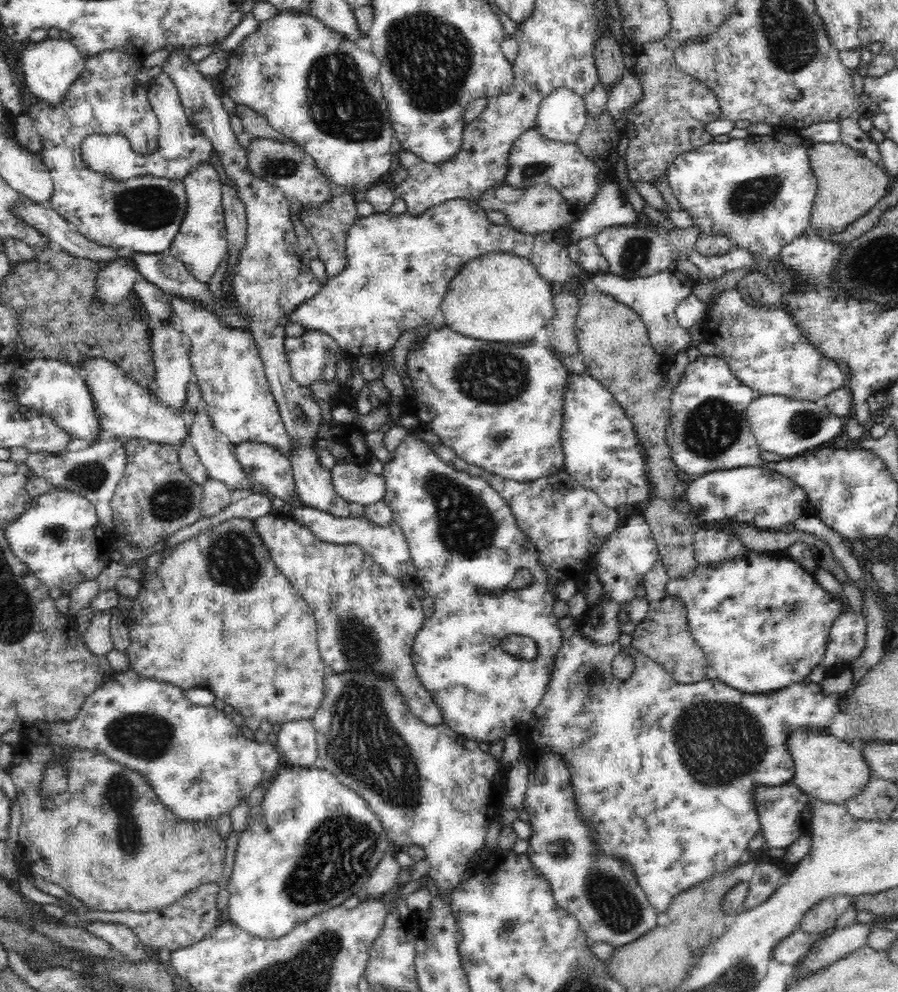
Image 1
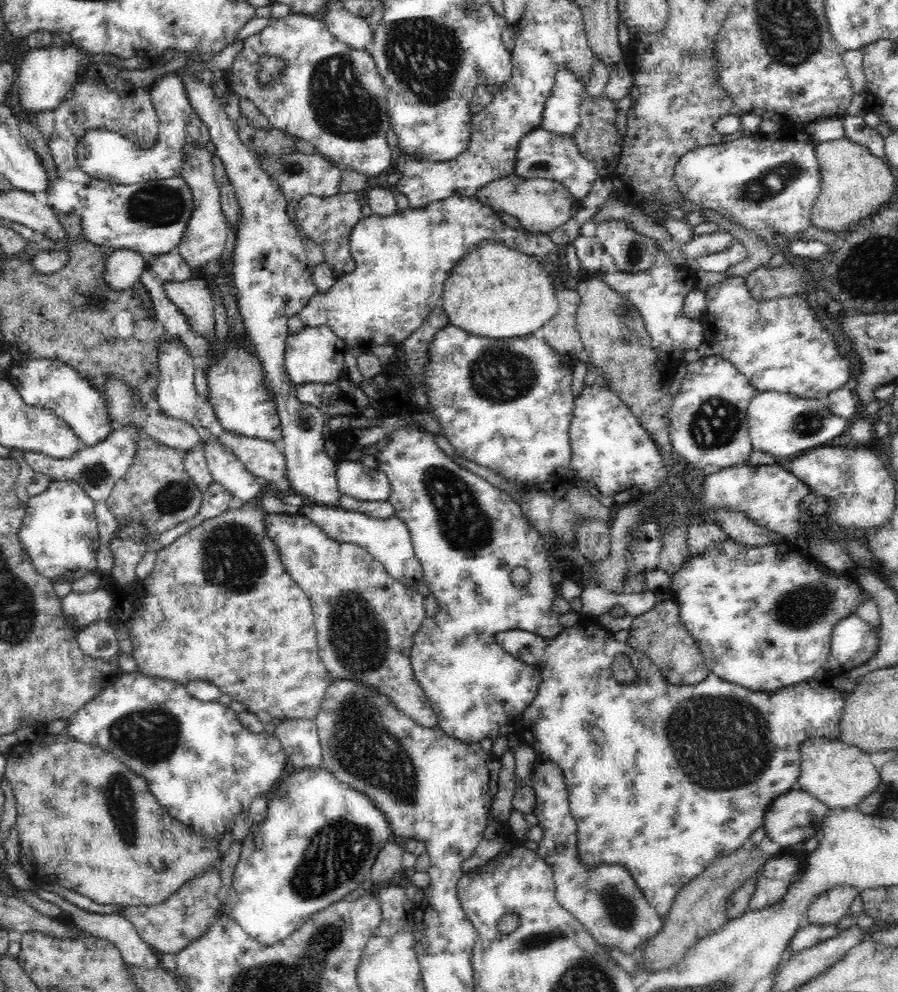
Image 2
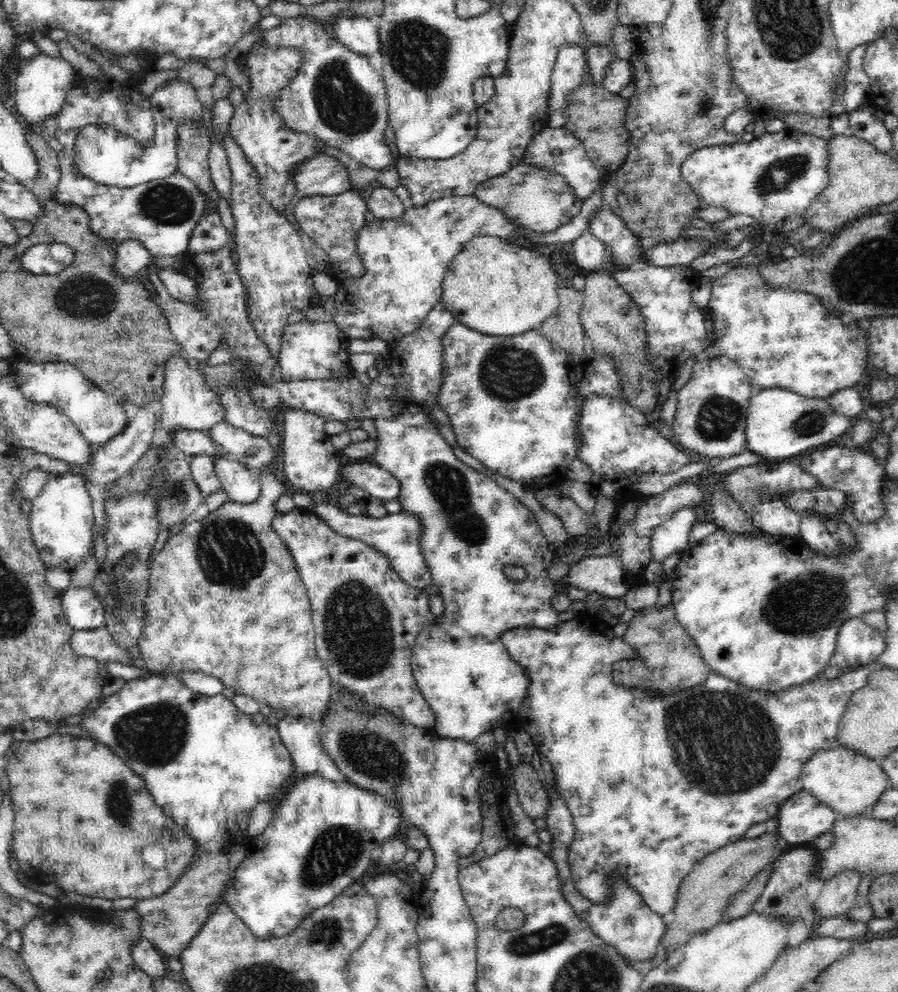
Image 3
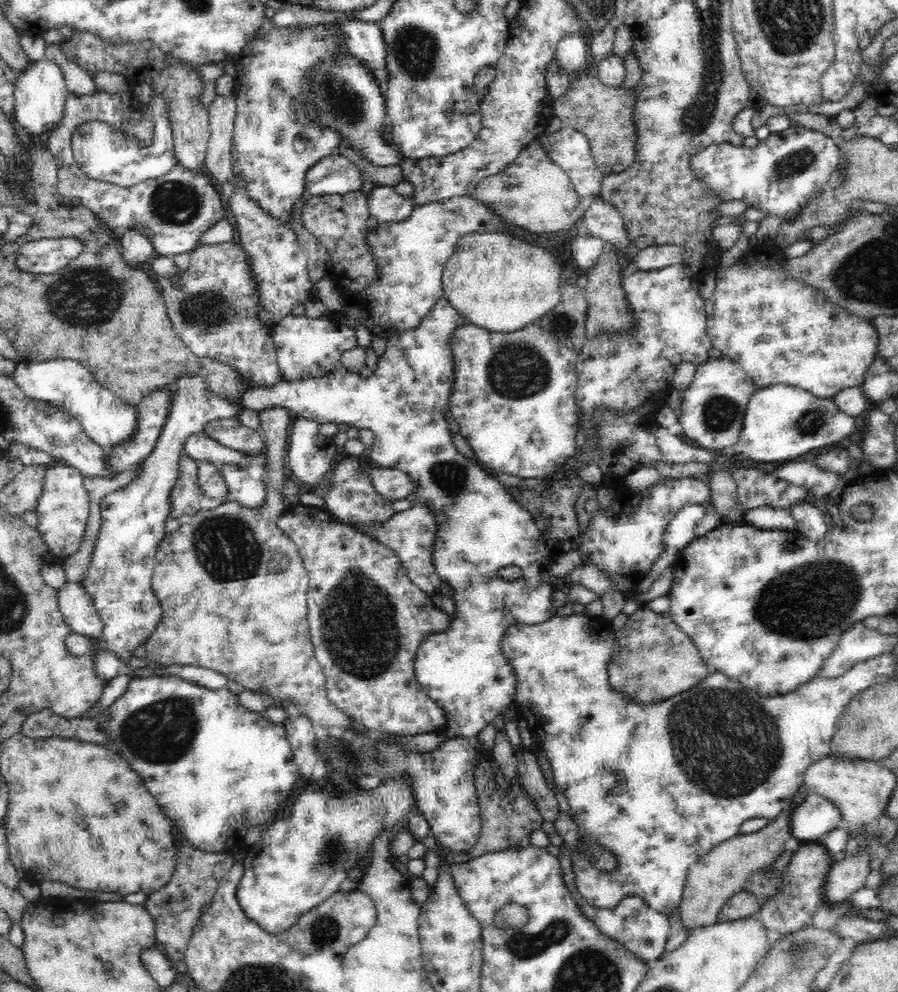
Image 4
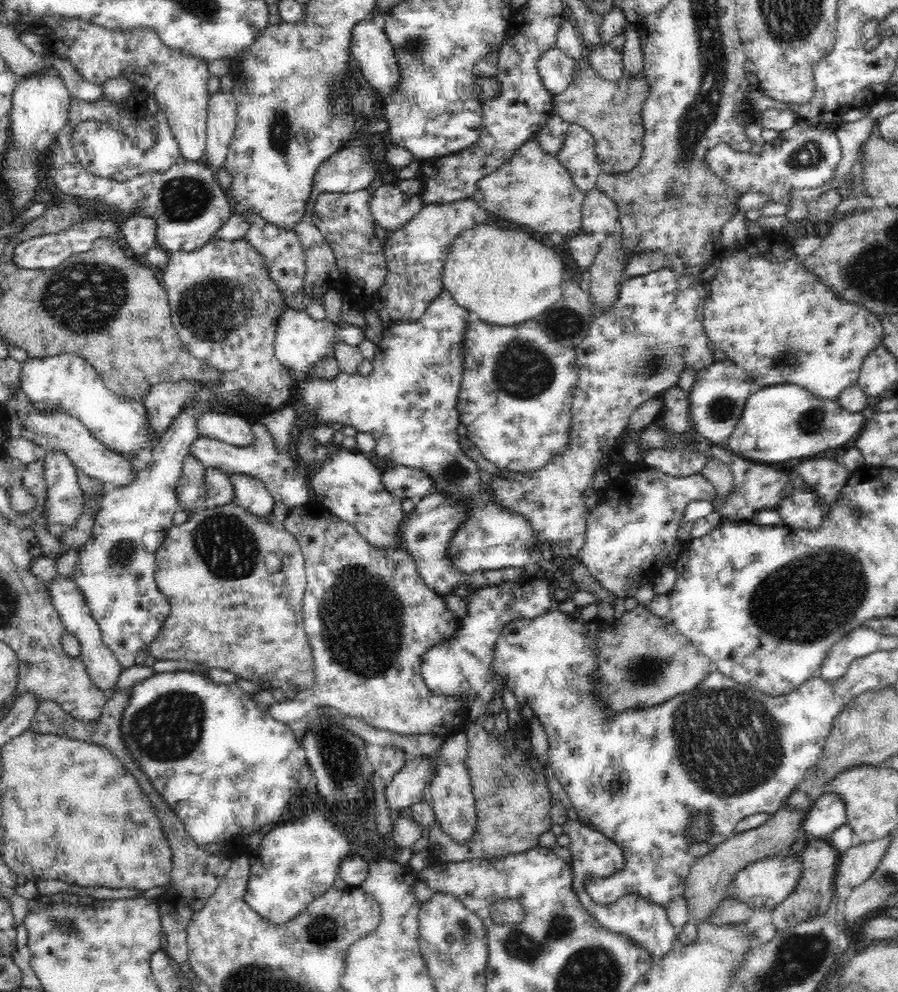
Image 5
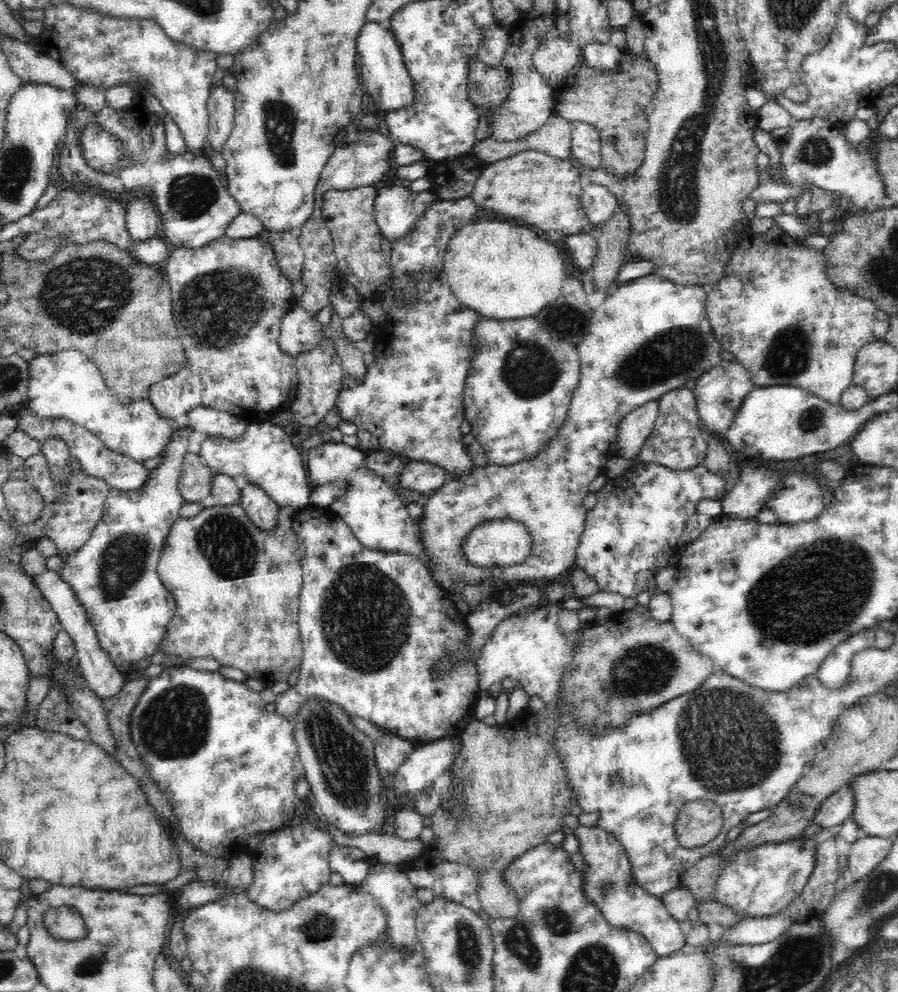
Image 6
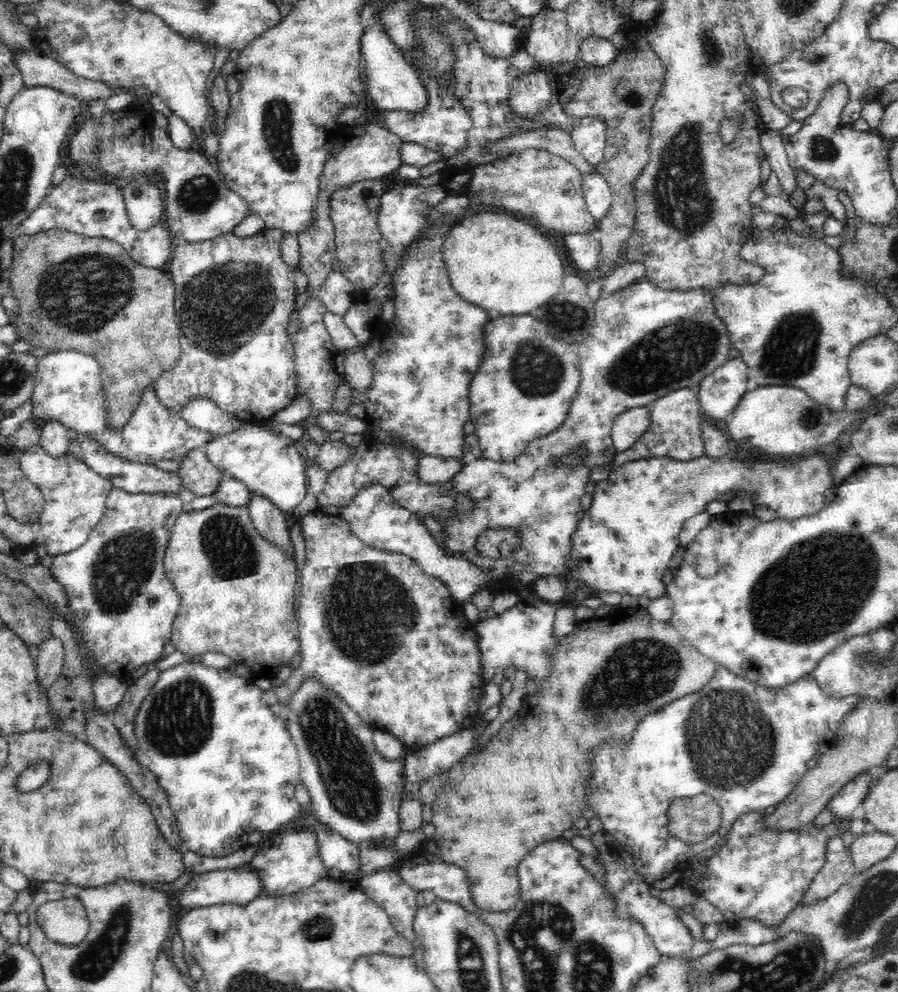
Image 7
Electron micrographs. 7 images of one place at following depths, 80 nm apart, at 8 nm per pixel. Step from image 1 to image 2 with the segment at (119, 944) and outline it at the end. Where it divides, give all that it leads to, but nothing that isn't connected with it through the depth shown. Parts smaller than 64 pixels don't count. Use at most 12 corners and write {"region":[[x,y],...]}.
{"region":[[30,890],[57,904],[92,935],[116,943],[128,965],[161,966],[152,947],[129,920],[116,913],[92,913],[48,892]]}

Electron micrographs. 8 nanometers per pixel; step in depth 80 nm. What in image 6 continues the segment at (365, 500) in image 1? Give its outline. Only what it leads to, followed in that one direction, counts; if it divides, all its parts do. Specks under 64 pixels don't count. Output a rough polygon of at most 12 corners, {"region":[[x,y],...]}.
{"region":[[432,463],[404,468],[402,487],[436,490],[446,471]]}

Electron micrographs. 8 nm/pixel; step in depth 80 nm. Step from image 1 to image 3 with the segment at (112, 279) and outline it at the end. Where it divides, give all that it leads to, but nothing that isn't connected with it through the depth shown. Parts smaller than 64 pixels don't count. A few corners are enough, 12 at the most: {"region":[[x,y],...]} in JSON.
{"region":[[141,242],[115,246],[115,274],[132,278],[154,261]]}

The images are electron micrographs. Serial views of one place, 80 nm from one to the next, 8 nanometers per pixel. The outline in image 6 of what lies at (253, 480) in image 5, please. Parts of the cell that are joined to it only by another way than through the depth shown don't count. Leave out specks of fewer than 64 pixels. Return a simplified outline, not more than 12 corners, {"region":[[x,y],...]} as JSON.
{"region":[[258,485],[241,489],[238,505],[263,532],[279,525],[278,503]]}

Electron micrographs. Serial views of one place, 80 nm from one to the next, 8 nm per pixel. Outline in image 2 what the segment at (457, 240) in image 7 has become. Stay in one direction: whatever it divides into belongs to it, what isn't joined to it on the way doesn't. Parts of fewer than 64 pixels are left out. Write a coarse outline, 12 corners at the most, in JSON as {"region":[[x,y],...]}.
{"region":[[481,239],[449,271],[449,324],[522,338],[557,313],[540,259]]}

